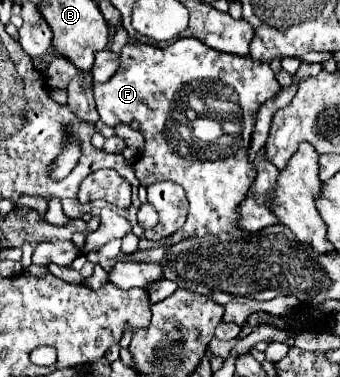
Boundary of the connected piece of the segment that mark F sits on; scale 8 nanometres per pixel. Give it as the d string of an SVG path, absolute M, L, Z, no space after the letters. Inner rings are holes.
M179 38L167 48L157 48L151 44L127 44L119 52L121 64L119 72L111 76L111 80L103 84L95 84L95 102L97 112L107 126L115 126L117 122L131 124L131 120L139 120L141 134L145 138L143 154L135 160L135 176L145 187L165 180L173 180L183 186L189 200L189 214L179 232L171 236L171 240L183 240L191 236L219 234L237 230L235 208L247 196L249 186L255 180L255 166L249 162L249 144L253 134L255 116L259 104L275 96L281 86L275 80L275 72L269 64L255 64L249 56L235 56L225 52L215 52L207 48L203 42L195 38ZM223 122L233 122L239 126L239 134L223 134Z

